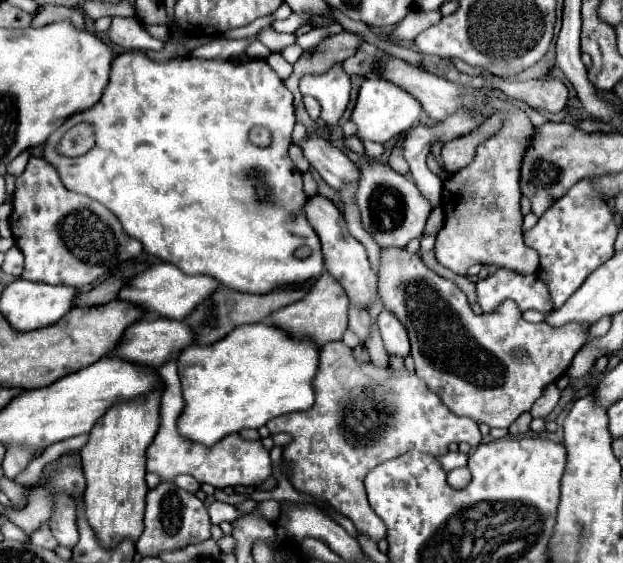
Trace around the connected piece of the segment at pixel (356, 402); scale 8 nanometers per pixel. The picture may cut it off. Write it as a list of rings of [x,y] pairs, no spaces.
[[[344,342],[322,346],[314,390],[316,404],[310,410],[278,416],[268,422],[268,430],[270,434],[288,432],[294,436],[284,448],[284,458],[292,464],[292,486],[328,502],[334,510],[348,516],[358,532],[368,534],[376,542],[386,538],[386,526],[367,500],[364,476],[372,468],[414,448],[442,456],[452,442],[480,444],[482,440],[478,424],[452,414],[416,374],[376,368],[372,362],[360,364]]]

